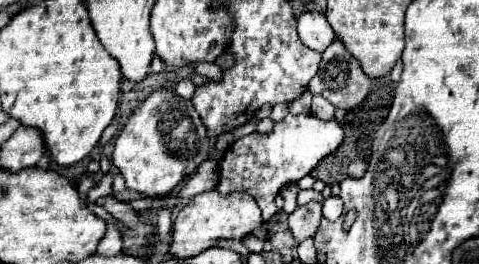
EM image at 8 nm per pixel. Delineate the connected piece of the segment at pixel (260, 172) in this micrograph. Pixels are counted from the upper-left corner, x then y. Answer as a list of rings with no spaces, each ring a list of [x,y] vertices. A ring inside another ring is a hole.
[[[287,114],[281,122],[275,124],[271,134],[253,132],[233,142],[233,146],[223,154],[219,162],[219,186],[221,194],[229,194],[235,190],[245,190],[251,194],[261,212],[263,220],[271,220],[277,214],[275,196],[293,182],[299,182],[307,176],[321,158],[337,150],[343,142],[343,130],[337,120],[321,120],[315,114]]]

